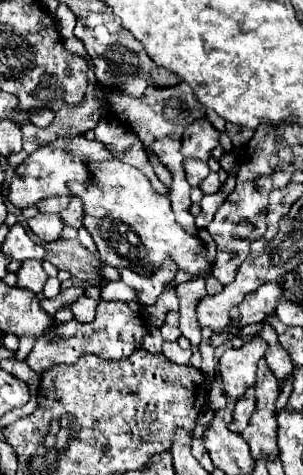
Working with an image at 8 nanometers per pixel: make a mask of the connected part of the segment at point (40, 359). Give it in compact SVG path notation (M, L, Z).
M99 300L97 318L93 322L81 324L77 320L71 320L71 322L59 326L59 336L63 336L63 340L57 340L57 342L55 340L53 342L51 340L37 340L33 350L25 358L25 362L31 370L41 374L55 364L75 364L77 358L83 354L97 354L97 356L119 360L119 358L127 358L131 352L135 352L139 348L139 342L141 342L145 332L147 332L145 318L141 314L133 312L125 302Z

